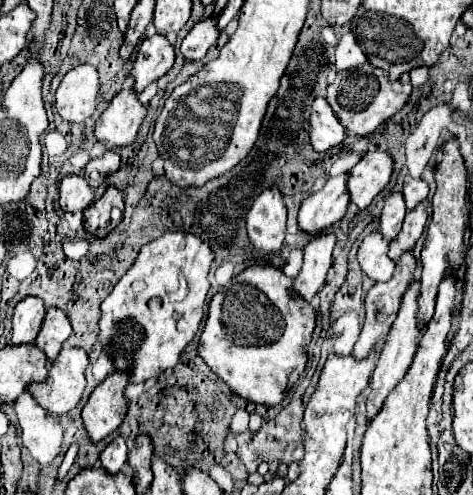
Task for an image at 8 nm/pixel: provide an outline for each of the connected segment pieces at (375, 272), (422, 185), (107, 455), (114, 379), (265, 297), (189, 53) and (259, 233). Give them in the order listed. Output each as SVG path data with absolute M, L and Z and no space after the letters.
M371 233L361 241L357 251L357 261L369 279L373 281L391 279L395 271L395 263L389 261L387 251L389 251L389 243L381 237L381 233Z
M405 177L405 183L403 183L403 197L405 197L405 205L407 205L407 211L415 209L419 203L423 203L427 199L427 193L429 193L429 187L425 181L421 179L413 179L413 177Z
M115 437L103 451L101 451L101 463L109 473L117 473L127 463L127 445L123 437Z
M115 371L107 375L93 389L87 405L83 407L83 423L93 441L105 439L123 423L127 413L127 399L123 397L127 379L127 371Z
M331 231L313 237L303 249L305 261L295 283L283 275L281 267L251 265L211 297L197 351L233 393L257 405L277 405L285 399L285 391L299 379L307 365L307 345L317 317L307 301L311 301L325 283L333 247L335 235Z
M205 17L197 25L193 25L193 29L185 35L181 43L181 53L189 61L203 59L207 49L217 41L217 37L219 37L219 29L215 17Z
M265 189L247 213L247 233L251 243L267 253L277 253L285 239L287 209L279 189Z

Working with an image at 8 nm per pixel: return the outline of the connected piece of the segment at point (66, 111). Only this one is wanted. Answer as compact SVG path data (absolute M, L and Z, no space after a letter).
M79 65L61 79L55 93L55 109L61 119L69 123L81 123L93 115L97 105L97 91L97 69L91 65Z

